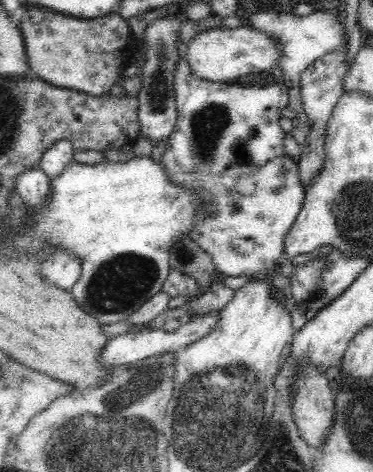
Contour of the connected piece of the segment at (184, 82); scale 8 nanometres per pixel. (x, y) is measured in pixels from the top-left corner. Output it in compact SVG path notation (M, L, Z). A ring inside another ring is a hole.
M180 57L175 80L175 98L178 120L160 161L167 176L181 186L195 188L195 192L209 196L213 206L205 206L205 212L197 214L189 238L209 253L217 270L227 276L247 276L269 270L283 256L284 238L301 210L305 198L298 165L283 153L283 141L288 132L281 129L281 118L287 114L288 91L286 85L260 84L240 86L235 82L213 83L196 78L187 61ZM239 176L251 176L255 180L253 194L243 195L235 182Z

